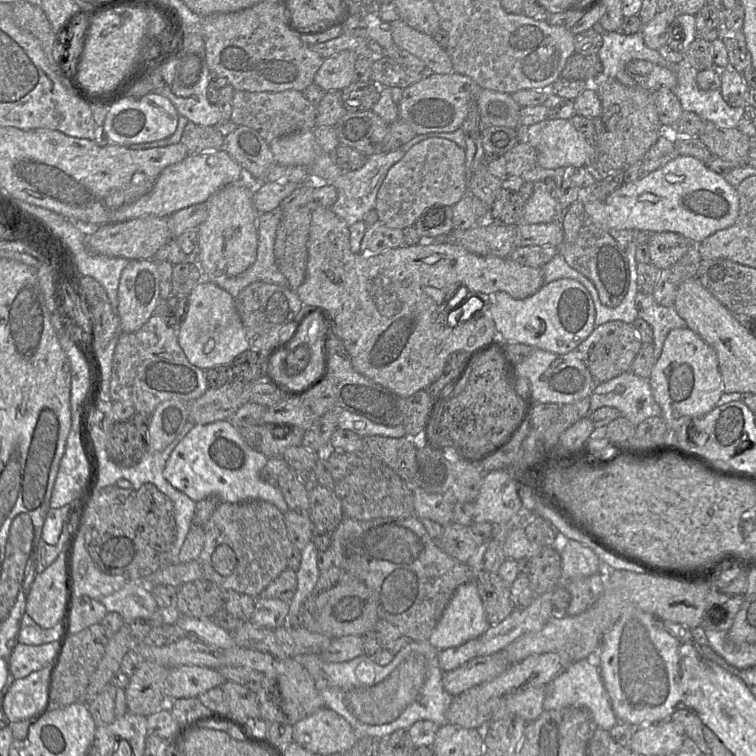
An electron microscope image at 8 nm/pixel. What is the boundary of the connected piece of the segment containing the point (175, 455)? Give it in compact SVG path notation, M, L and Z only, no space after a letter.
M222 420L194 425L170 454L163 476L174 488L195 502L207 497L231 503L260 499L272 503L284 514L289 507L282 492L260 477L267 460L266 455L246 443L236 425Z

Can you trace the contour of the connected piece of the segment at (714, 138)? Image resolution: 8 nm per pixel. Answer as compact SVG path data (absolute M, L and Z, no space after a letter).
M703 121L698 138L713 156L730 161L735 166L746 165L753 139L736 128L723 128L711 121Z

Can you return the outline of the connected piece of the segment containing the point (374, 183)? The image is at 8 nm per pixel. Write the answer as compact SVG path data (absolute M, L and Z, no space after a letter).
M420 134L415 135L410 141L401 145L397 149L370 155L367 157L365 164L361 168L354 171L344 172L340 175L332 183L336 187L338 195L336 202L330 207L333 213L343 219L348 226L355 222L362 221L364 215L375 208L378 190L390 167L398 162L413 145L430 137L431 135L423 137L420 137Z

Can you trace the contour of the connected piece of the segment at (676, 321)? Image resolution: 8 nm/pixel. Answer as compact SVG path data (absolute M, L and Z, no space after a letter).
M637 292L635 307L638 317L645 320L653 331L653 354L656 360L660 357L667 334L678 328L687 327L686 322L678 315L674 307L659 305L653 295Z

